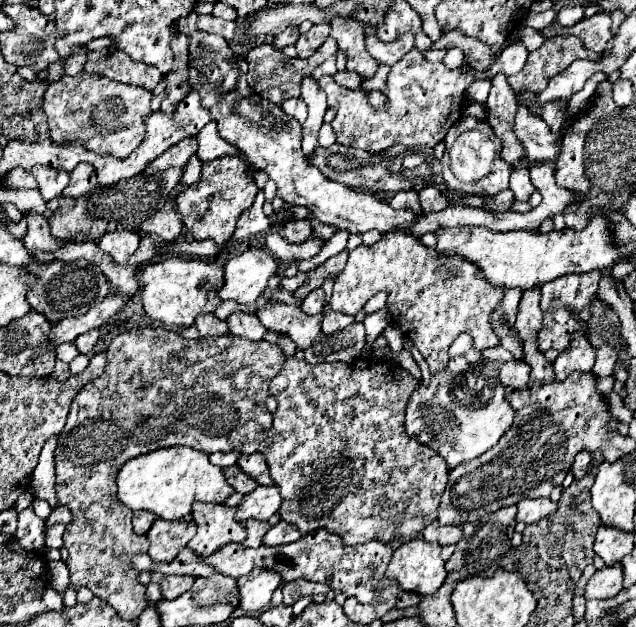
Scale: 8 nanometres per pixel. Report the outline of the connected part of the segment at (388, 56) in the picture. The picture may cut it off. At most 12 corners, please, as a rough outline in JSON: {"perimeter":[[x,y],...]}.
{"perimeter":[[374,32],[366,48],[380,64],[396,64],[414,46],[412,34],[382,42]]}

